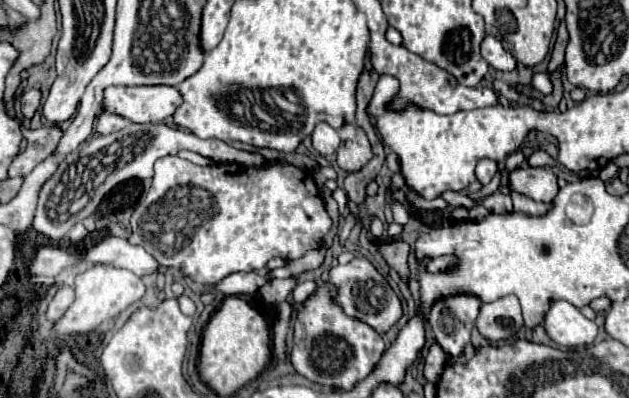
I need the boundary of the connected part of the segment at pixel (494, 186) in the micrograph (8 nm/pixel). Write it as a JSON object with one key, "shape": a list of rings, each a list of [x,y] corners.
{"shape":[[[496,174],[493,177],[493,180],[489,184],[482,187],[479,191],[477,191],[477,193],[469,194],[468,197],[471,197],[471,199],[473,200],[480,200],[484,198],[485,196],[496,192],[500,186],[502,177],[503,176],[501,176],[500,174]]]}

